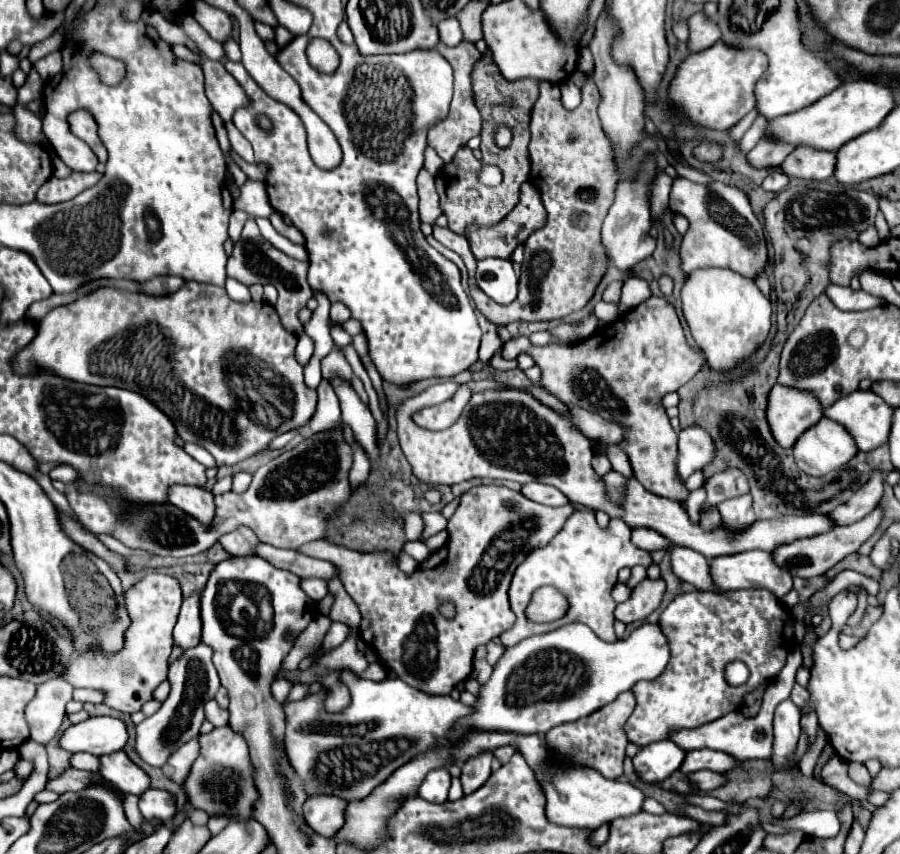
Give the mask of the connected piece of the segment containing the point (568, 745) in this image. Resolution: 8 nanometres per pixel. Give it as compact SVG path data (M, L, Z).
M622 693L618 701L612 701L610 705L604 705L598 709L598 713L592 713L590 717L578 719L574 723L558 725L546 733L546 741L550 743L550 749L554 753L554 759L560 759L562 763L576 763L576 765L590 765L598 769L608 779L618 779L622 775L622 763L624 763L624 751L626 751L626 735L622 733L624 723L632 715L636 707L636 699L630 693Z

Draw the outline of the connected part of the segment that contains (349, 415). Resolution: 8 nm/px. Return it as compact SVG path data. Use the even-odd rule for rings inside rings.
M332 379L332 387L340 399L342 421L348 423L354 431L354 441L366 449L370 459L378 459L380 447L376 445L376 421L374 421L368 405L364 405L358 399L358 395L350 387L350 383Z

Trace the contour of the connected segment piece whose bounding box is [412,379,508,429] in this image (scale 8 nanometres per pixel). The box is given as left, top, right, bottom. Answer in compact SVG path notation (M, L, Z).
M494 379L462 383L448 401L416 411L412 415L412 421L424 429L446 429L446 425L452 425L452 421L458 419L458 413L462 413L462 409L470 401L470 395L484 389L508 389L508 385L502 385Z

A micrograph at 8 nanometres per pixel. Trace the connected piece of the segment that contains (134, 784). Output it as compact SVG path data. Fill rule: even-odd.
M124 751L100 757L100 761L100 775L112 785L116 785L122 793L140 797L150 787L150 777L138 765L134 765Z

